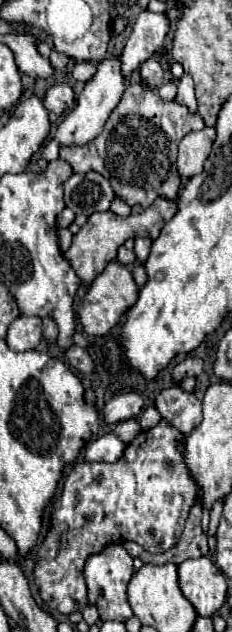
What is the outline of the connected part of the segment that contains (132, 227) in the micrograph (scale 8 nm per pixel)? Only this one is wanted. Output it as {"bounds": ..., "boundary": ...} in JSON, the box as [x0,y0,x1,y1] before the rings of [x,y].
{"bounds":[65,199,177,285],"boundary":[[[157,199],[153,205],[149,205],[143,213],[139,215],[129,215],[129,217],[119,217],[113,211],[103,211],[103,213],[93,213],[87,223],[81,227],[81,231],[77,235],[73,235],[73,245],[69,247],[69,251],[65,253],[65,257],[69,259],[71,267],[75,269],[75,273],[79,275],[79,279],[89,285],[103,269],[109,261],[113,261],[117,257],[117,249],[127,241],[127,239],[135,239],[135,237],[149,237],[155,239],[161,231],[161,227],[177,213],[177,203],[171,199]]]}

